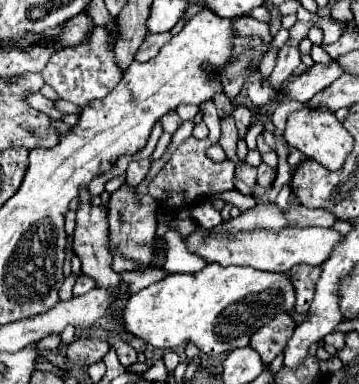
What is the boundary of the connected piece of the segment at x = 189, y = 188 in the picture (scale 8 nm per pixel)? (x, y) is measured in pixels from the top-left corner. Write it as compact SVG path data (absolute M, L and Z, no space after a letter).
M206 101L202 107L200 107L206 115L206 125L210 129L210 135L206 139L196 139L196 137L188 137L176 151L174 155L170 157L170 161L162 167L162 171L156 175L156 179L148 185L148 191L152 197L156 199L162 199L162 193L168 195L168 205L162 205L164 211L176 211L176 209L182 209L182 207L194 207L194 203L202 201L204 195L208 195L210 191L226 191L226 189L232 189L232 179L234 179L234 163L232 161L222 161L222 163L216 163L212 161L206 151L210 145L218 143L218 137L220 137L220 117L218 117L218 111L214 107L212 101Z

